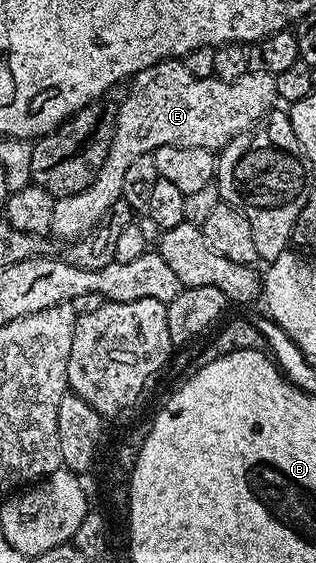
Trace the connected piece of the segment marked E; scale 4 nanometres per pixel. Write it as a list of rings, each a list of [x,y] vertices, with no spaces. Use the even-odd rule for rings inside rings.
[[[169,59],[151,65],[131,78],[120,109],[115,110],[116,130],[108,154],[92,184],[81,190],[84,197],[122,197],[122,179],[126,167],[143,153],[152,154],[158,147],[202,147],[219,151],[239,134],[246,133],[266,114],[277,100],[276,78],[270,73],[250,73],[237,81],[219,81],[217,77],[192,77],[183,60]]]

